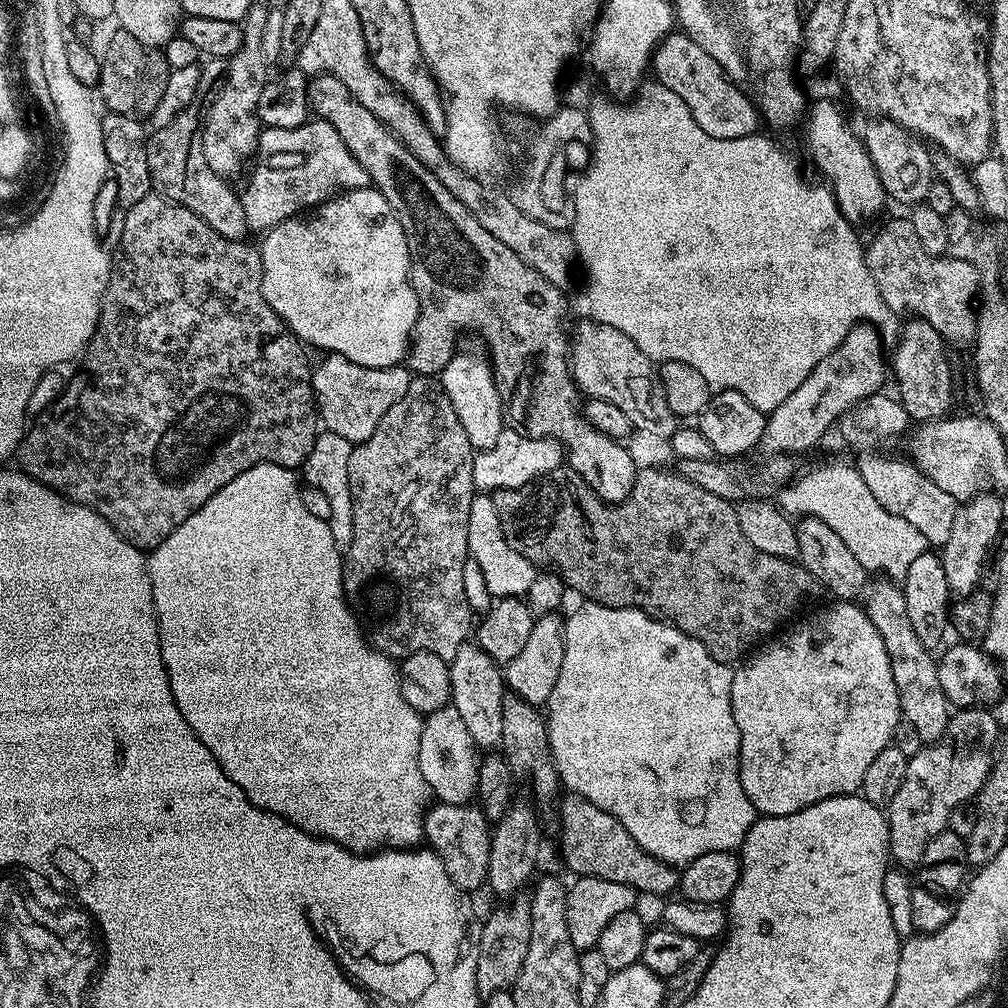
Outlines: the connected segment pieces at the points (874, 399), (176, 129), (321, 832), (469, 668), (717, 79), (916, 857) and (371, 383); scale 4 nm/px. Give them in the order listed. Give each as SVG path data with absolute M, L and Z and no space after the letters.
M877 394L857 402L844 413L842 421L837 423L836 428L844 432L848 428L846 423L856 424L849 430L848 436L852 439L854 447L864 451L860 460L858 459L862 482L866 482L866 487L870 489L870 494L874 494L874 498L878 498L878 503L886 506L890 514L906 518L906 522L917 528L922 533L922 538L928 540L929 545L942 546L946 538L950 538L950 530L954 527L957 500L946 494L946 490L934 486L934 482L930 482L930 478L926 478L926 474L922 474L922 470L918 470L911 459L887 456L884 452L868 452L871 448L878 447L883 440L890 439L899 430L900 424L908 424L910 420L895 395L884 395Z
M194 99L170 126L155 129L148 137L148 153L146 162L150 162L150 178L152 187L168 200L186 206L186 210L194 210L202 222L206 222L222 238L244 240L250 229L246 222L246 210L242 210L240 192L232 189L227 179L214 170L206 162L206 154L202 154L202 104Z
M259 464L238 474L238 478L234 478L226 486L222 486L222 490L218 490L200 509L194 514L190 514L190 518L186 518L186 522L182 522L182 526L175 528L160 545L151 549L150 555L147 557L148 577L152 587L152 604L156 608L156 625L160 631L162 662L168 675L170 690L174 694L174 702L178 706L178 710L182 710L182 718L186 718L190 730L194 730L194 734L204 743L206 750L210 750L210 754L214 754L218 766L222 766L222 770L244 791L246 798L254 806L267 812L273 812L275 816L281 816L282 819L290 821L310 836L320 836L323 840L332 840L335 844L341 844L343 848L348 848L352 852L371 854L381 850L412 850L419 845L416 843L421 843L424 840L424 814L430 807L428 783L426 778L422 778L422 770L418 767L418 742L422 742L424 716L414 711L410 702L406 702L406 698L402 698L397 661L372 647L367 635L362 631L361 621L358 619L357 613L350 607L344 594L342 548L335 544L328 521L317 518L315 514L310 514L310 510L306 510L306 506L302 506L301 485L296 484L296 476L297 473L293 469L283 468L277 464Z
M465 642L458 654L454 654L448 669L452 683L451 707L462 714L462 722L466 730L470 730L470 738L477 749L495 749L502 738L502 702L506 695L506 681L501 665L492 661L490 654L486 654L479 644Z
M669 35L656 49L650 68L653 73L656 71L655 79L662 86L674 90L674 94L686 102L694 122L698 122L710 138L742 138L757 131L758 113L752 101L728 78L722 66L718 66L718 62L714 62L714 58L710 58L710 54L690 37Z
M977 706L953 711L949 715L946 730L939 740L925 743L913 756L908 758L906 778L902 778L902 786L898 786L898 794L894 794L894 798L886 806L888 850L891 859L899 867L905 870L915 869L928 843L938 833L947 829L950 810L954 810L959 804L969 803L982 790L992 769L992 762L998 755L996 739L1000 736L1000 728L996 725L995 718L987 712L988 710L987 707Z
M337 352L325 355L324 361L315 365L312 373L312 394L318 413L318 420L327 431L346 438L355 446L378 430L378 422L406 394L413 373L407 367L371 368L358 366L358 362L350 362Z

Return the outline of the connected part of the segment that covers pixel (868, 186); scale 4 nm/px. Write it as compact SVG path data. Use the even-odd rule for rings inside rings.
M826 98L816 101L813 105L811 103L805 113L803 128L804 144L817 168L830 180L828 182L836 204L848 220L844 223L844 228L847 228L850 224L859 224L858 222L878 213L888 200L881 179L878 178L877 171L874 170L873 160L865 149L863 139L857 133L855 135L853 130L850 129L837 104Z

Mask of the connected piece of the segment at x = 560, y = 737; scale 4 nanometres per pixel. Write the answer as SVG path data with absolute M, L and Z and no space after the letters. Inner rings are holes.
M591 602L581 605L581 608L574 609L564 620L562 674L558 674L558 682L554 682L554 690L546 705L548 745L561 785L568 788L569 793L594 802L594 806L606 810L606 814L614 814L614 818L618 818L618 822L622 822L622 826L630 830L642 850L667 864L683 866L694 862L694 858L702 858L702 854L739 849L750 826L758 818L758 813L750 798L746 798L740 781L740 735L734 722L730 698L733 669L712 657L710 650L706 650L702 642L690 638L673 624L655 620L636 608L611 608Z

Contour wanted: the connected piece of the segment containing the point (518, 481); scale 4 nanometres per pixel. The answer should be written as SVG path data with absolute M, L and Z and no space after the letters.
M506 430L498 434L494 446L476 452L474 458L474 482L481 493L491 494L499 488L517 488L532 484L541 476L550 474L561 467L566 460L566 449L561 441L550 437L530 438L517 432Z

